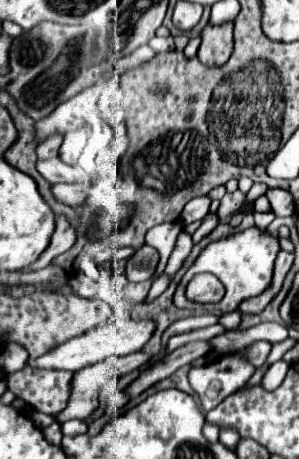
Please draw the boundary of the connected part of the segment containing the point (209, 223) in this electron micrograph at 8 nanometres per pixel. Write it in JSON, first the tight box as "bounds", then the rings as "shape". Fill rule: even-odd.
{"bounds":[192,214,218,244],"shape":[[[208,214],[208,216],[204,218],[202,226],[192,234],[192,242],[194,242],[194,244],[198,244],[204,236],[208,236],[208,234],[216,228],[216,222],[218,222],[218,216],[216,216],[216,214]]]}

